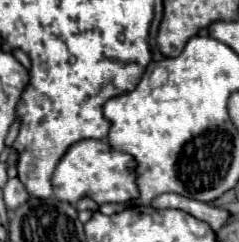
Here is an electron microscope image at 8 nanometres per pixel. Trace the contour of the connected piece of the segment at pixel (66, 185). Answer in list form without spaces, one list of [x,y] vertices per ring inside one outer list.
[[[85,139],[71,145],[65,157],[59,161],[53,173],[53,193],[57,199],[73,205],[83,197],[91,197],[99,205],[127,203],[139,197],[139,187],[135,179],[139,179],[139,173],[135,171],[135,159],[131,159],[131,155],[115,151],[105,141]]]

